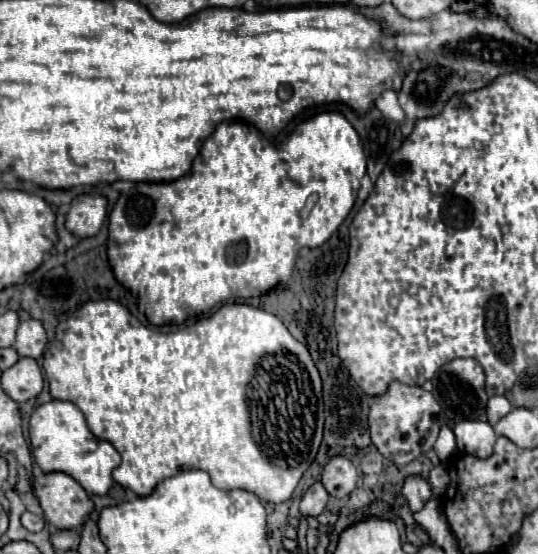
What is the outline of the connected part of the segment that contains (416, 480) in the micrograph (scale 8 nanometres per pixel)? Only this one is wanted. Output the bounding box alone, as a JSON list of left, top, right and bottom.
[401,476,431,512]

